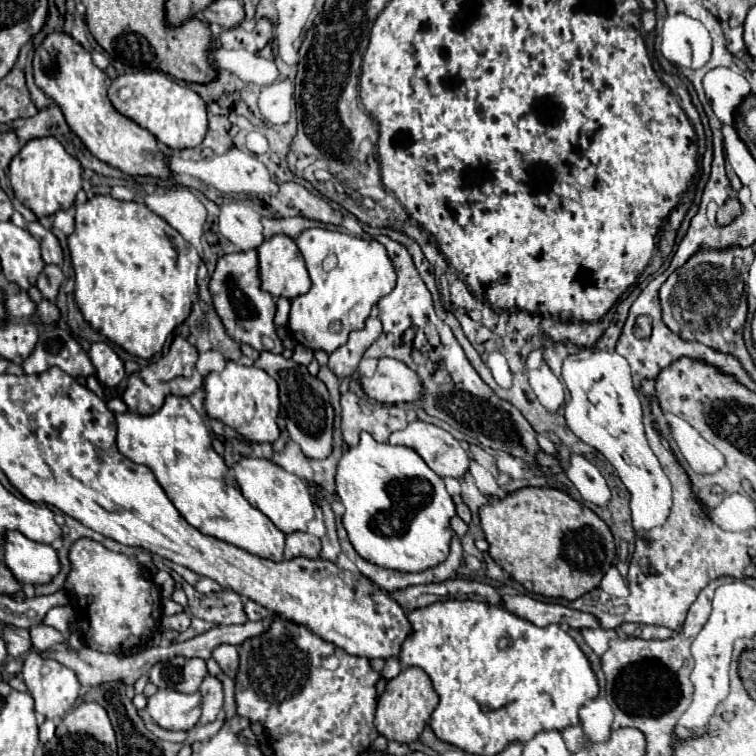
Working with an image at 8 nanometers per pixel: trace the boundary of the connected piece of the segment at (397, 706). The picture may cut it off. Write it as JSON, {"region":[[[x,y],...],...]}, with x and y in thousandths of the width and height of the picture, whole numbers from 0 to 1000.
{"region":[[[540,882],[511,906],[508,919],[500,925],[497,948],[495,948],[497,967],[500,972],[516,980],[540,985],[556,975],[577,933],[579,933],[579,917],[574,914],[571,898],[566,896],[566,890],[558,888],[556,882]]]}

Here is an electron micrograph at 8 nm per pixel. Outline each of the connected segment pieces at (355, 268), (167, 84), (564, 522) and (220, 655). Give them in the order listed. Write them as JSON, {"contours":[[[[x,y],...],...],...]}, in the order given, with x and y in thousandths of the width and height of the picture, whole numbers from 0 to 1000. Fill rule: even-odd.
{"contours":[[[[405,303],[392,313],[392,324],[402,337],[413,380],[405,390],[386,396],[386,411],[381,425],[384,443],[413,464],[429,462],[431,467],[444,464],[460,451],[460,443],[481,433],[489,409],[521,382],[524,364],[505,321],[495,316],[474,316],[460,308],[437,303]],[[434,337],[447,340],[447,351],[439,358],[426,358],[426,345]],[[439,427],[450,427],[450,438],[439,438]]],[[[209,91],[205,94],[179,93],[156,99],[143,115],[143,131],[148,139],[185,168],[196,171],[212,189],[225,197],[262,194],[272,179],[272,136],[262,123],[233,110],[233,104]]],[[[693,644],[661,663],[651,663],[635,671],[635,694],[640,700],[646,716],[646,734],[669,755],[675,758],[696,782],[720,787],[720,790],[746,790],[746,792],[765,792],[775,782],[783,782],[794,774],[796,761],[810,747],[815,729],[812,729],[812,710],[804,694],[775,668],[759,663],[751,652],[741,647],[712,647],[712,644]]],[[[294,853],[294,856],[286,856],[280,869],[286,872],[286,877],[291,880],[291,885],[304,896],[310,898],[312,890],[315,890],[315,858],[312,856],[304,856],[304,853]]]]}

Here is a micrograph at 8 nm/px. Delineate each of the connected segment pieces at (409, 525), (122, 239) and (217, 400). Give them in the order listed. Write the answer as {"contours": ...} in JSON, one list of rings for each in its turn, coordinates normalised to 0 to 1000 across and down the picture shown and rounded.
{"contours":[[[[479,573],[476,586],[460,594],[447,610],[444,652],[458,671],[455,697],[460,702],[460,710],[468,726],[489,745],[511,753],[553,758],[577,750],[579,745],[585,745],[585,739],[590,739],[598,713],[595,687],[603,681],[601,663],[593,655],[585,631],[579,631],[548,594],[500,586],[489,573]]],[[[127,258],[101,274],[101,303],[90,313],[90,329],[98,351],[98,396],[119,433],[172,470],[198,475],[214,464],[220,446],[251,417],[254,396],[262,385],[262,332],[193,271],[156,266],[146,258]]],[[[302,478],[296,491],[275,493],[270,501],[270,541],[278,554],[312,567],[317,575],[331,581],[331,586],[362,586],[370,578],[370,567],[365,562],[370,541],[368,509],[349,488],[336,483],[328,485]]]]}

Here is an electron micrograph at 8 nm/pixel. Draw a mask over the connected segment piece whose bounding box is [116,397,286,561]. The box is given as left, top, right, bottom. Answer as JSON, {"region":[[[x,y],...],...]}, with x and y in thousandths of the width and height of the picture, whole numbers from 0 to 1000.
{"region":[[[222,525],[217,538],[204,549],[183,549],[172,544],[156,546],[153,562],[156,597],[172,610],[201,620],[222,660],[230,665],[246,692],[270,708],[304,716],[317,726],[331,726],[331,731],[341,737],[357,742],[376,739],[378,708],[320,657],[307,623],[280,594],[280,581],[270,552],[246,525]]]}

